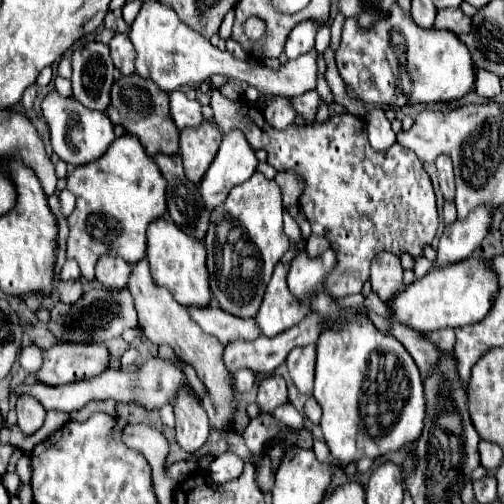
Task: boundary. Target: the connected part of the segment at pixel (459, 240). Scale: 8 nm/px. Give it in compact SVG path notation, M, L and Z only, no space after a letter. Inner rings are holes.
M478 206L478 210L472 210L466 218L458 218L454 224L448 224L440 238L436 266L468 258L476 248L480 248L482 240L488 234L490 222L492 210L486 210L486 206Z

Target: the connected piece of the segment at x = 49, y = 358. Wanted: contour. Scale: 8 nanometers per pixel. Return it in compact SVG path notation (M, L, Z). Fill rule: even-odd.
M54 344L42 352L42 368L36 380L58 386L92 378L108 368L110 354L102 344Z

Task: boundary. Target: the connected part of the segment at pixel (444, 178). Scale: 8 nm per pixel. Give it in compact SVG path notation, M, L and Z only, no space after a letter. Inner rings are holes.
M446 154L438 156L436 160L436 168L438 168L438 180L440 180L440 188L444 198L452 198L454 200L454 174L452 174L452 162Z

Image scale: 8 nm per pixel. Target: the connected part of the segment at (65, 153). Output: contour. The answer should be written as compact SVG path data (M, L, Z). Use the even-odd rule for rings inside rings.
M50 92L42 102L42 112L50 124L52 150L58 154L60 160L68 164L82 166L98 160L116 138L114 124L110 122L110 118L102 112L86 110L86 106L82 106L76 98L64 98L58 92Z

